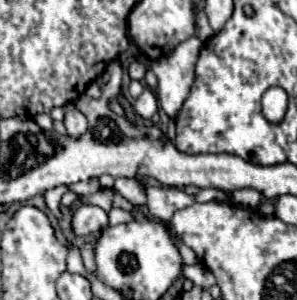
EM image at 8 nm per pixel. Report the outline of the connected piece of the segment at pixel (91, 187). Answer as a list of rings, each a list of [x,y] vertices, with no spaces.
[[[92,177],[92,179],[88,179],[88,181],[80,181],[80,183],[72,185],[72,187],[70,187],[70,191],[78,193],[78,195],[90,195],[90,193],[100,191],[100,183],[98,183],[98,179],[96,179],[96,177]]]

